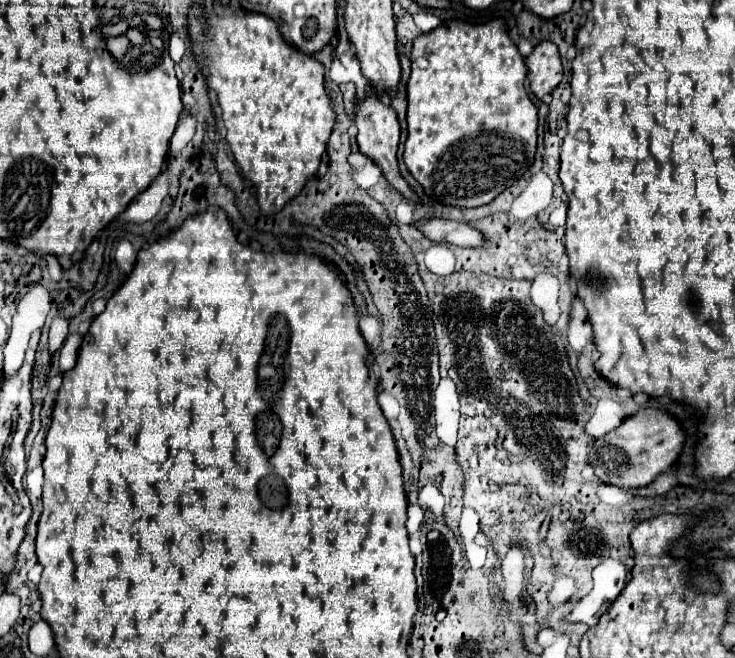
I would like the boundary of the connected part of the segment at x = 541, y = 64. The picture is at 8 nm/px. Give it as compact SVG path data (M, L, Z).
M541 41L525 61L529 67L527 77L531 81L531 91L539 99L551 93L561 83L563 67L561 67L559 49L555 43Z

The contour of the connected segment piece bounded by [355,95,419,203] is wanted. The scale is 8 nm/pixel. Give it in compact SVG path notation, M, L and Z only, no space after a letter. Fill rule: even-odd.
M367 97L367 101L363 105L357 107L357 121L355 121L359 133L357 133L357 145L359 145L359 151L369 157L373 163L377 163L385 175L385 179L405 197L405 199L411 199L415 203L419 203L419 197L417 193L407 185L407 181L401 177L401 171L399 171L399 163L397 163L397 147L399 147L399 121L397 121L397 115L391 107L383 105L381 99L377 97Z

